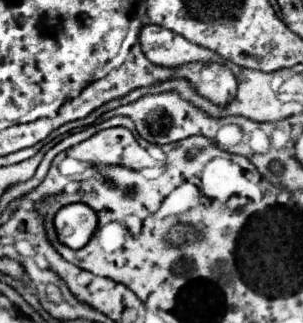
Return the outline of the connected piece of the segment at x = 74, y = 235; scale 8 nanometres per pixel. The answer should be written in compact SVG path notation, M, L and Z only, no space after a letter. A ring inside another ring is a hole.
M72 203L56 211L54 227L58 241L70 249L84 247L98 225L96 213L84 203Z

